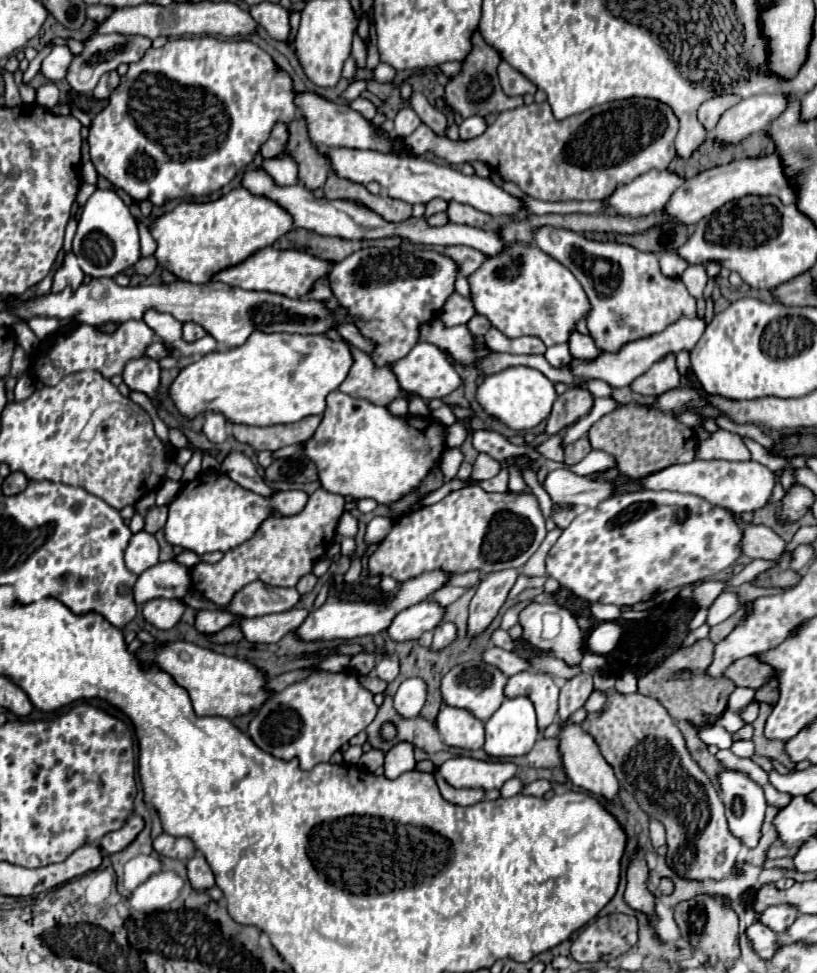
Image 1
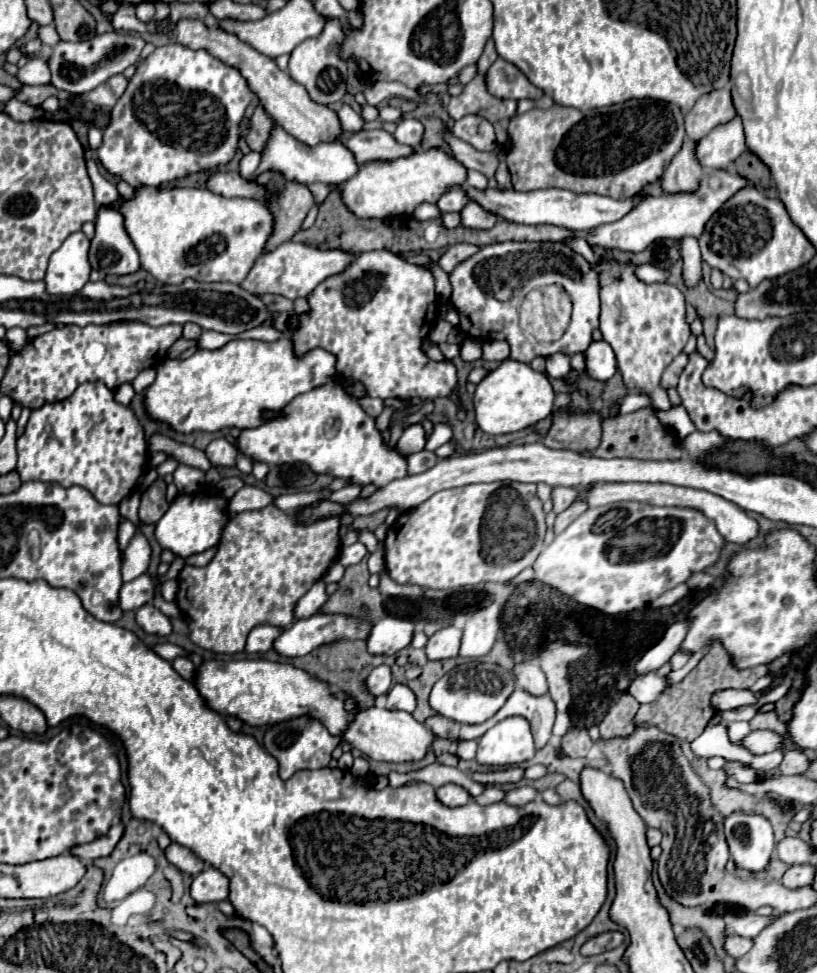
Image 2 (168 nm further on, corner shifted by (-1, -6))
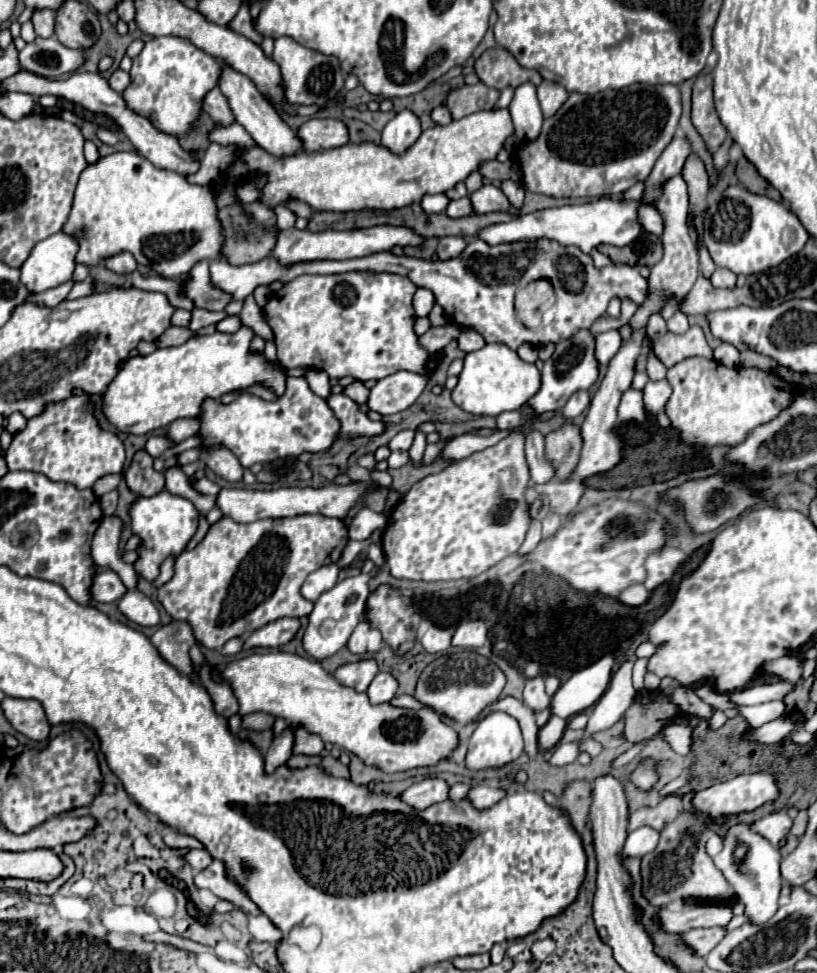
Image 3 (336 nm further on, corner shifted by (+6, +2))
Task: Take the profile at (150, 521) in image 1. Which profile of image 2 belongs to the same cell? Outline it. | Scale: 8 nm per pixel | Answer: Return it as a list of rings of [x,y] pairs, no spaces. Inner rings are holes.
[[[156,479],[144,493],[140,503],[140,521],[144,525],[154,525],[160,521],[160,517],[168,511],[166,503],[166,483],[162,479]]]

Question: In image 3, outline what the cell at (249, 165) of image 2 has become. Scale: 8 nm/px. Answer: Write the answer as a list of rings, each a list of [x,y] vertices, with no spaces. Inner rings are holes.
[[[209,143],[201,159],[201,167],[193,175],[187,175],[189,183],[195,183],[195,185],[213,183],[219,177],[219,173],[223,173],[229,167],[235,153],[237,153],[235,147],[223,147],[219,143]]]

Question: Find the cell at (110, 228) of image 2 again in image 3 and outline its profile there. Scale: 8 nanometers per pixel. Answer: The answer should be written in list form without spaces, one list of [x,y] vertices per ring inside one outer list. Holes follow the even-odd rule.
[[[119,253],[119,255],[115,255],[115,257],[105,259],[105,263],[103,263],[103,265],[105,265],[107,269],[115,271],[115,273],[129,275],[129,273],[133,273],[133,271],[135,271],[137,261],[135,261],[135,259],[133,259],[133,255],[129,255],[129,253]]]

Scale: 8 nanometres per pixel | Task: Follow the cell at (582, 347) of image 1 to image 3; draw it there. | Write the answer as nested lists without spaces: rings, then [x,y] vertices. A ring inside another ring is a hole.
[[[611,329],[611,331],[605,331],[605,333],[599,333],[595,337],[597,341],[597,349],[595,349],[595,357],[599,361],[599,365],[607,365],[611,361],[611,357],[619,351],[621,347],[621,335],[617,329]]]

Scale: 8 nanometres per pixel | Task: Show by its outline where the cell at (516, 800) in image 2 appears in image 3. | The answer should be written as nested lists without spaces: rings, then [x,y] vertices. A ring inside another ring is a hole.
[[[471,785],[469,793],[465,799],[469,799],[469,803],[473,803],[473,807],[481,809],[489,809],[493,807],[497,801],[501,801],[507,793],[499,787],[489,787],[489,785]]]

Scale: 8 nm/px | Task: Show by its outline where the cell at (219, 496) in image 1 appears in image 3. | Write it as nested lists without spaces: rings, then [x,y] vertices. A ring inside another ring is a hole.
[[[161,491],[153,497],[137,497],[129,507],[129,515],[131,515],[133,535],[137,535],[141,539],[141,545],[137,549],[139,557],[135,561],[135,571],[141,577],[145,577],[147,581],[153,581],[155,577],[159,576],[163,559],[167,559],[171,555],[177,557],[183,553],[185,545],[195,535],[197,521],[199,521],[199,513],[197,513],[195,505],[185,497],[171,495],[169,491]]]

